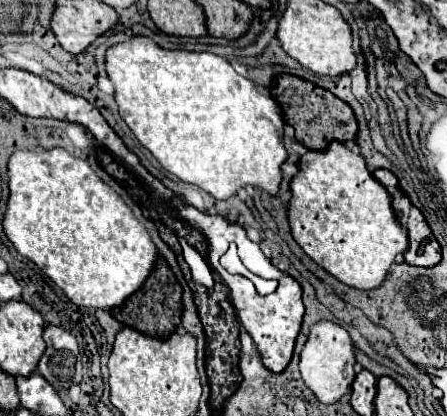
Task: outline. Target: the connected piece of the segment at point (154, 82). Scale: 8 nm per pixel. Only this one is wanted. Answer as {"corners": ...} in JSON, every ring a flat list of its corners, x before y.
{"corners":[[137,36,107,50,107,74,117,90,119,114,135,138,155,156,155,160,179,180,195,184,217,200,235,196,245,186,257,186,271,196,279,194,283,180,281,166,287,160,283,146,283,112,275,100,237,74,221,56,209,52,163,50,153,40]]}

